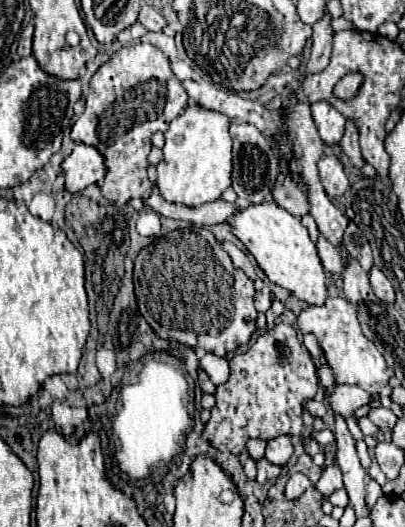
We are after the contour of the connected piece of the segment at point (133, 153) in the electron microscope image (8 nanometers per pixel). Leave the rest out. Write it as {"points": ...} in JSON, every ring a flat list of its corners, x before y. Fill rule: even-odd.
{"points":[[151,43,125,45,117,49,111,55,111,59,97,69,97,73,89,83,85,111,71,127,71,139,77,143,91,145,103,155,107,175,101,185,101,195,107,201,115,205,125,205,133,197,145,199,147,195,153,193,153,183,147,177,147,155,151,151,151,135,157,131,165,133,169,129,169,123,177,119,185,111,185,107,187,107,187,93,183,91,183,85,171,71,169,59]]}

